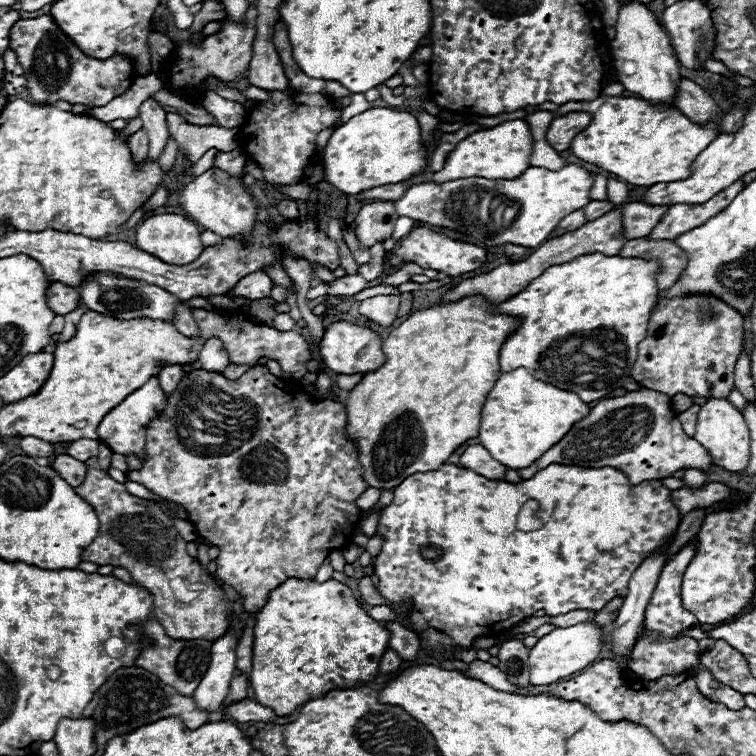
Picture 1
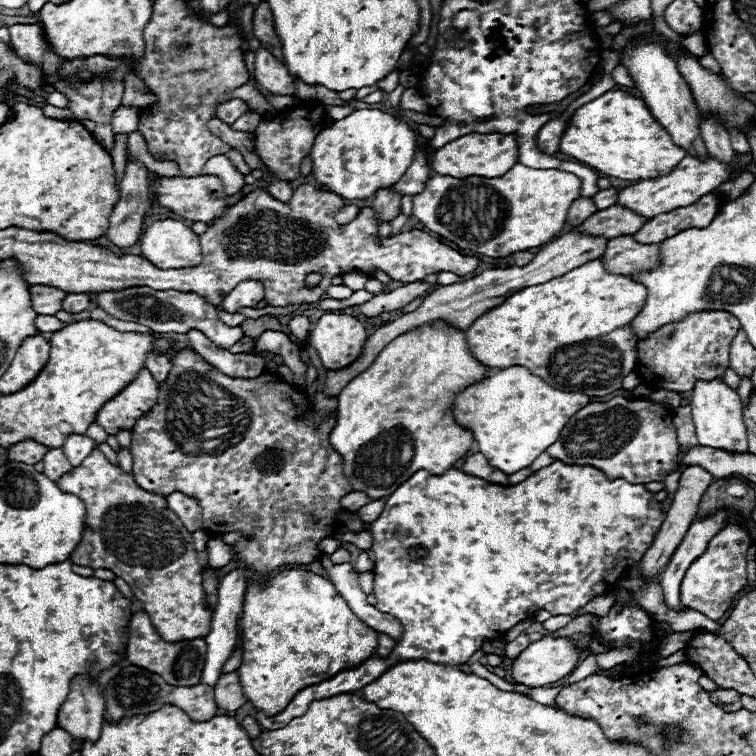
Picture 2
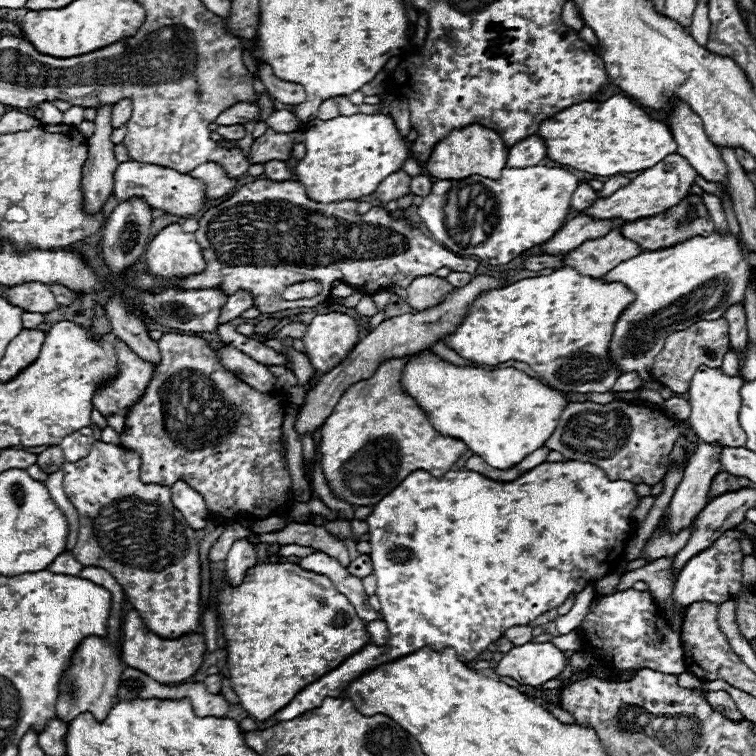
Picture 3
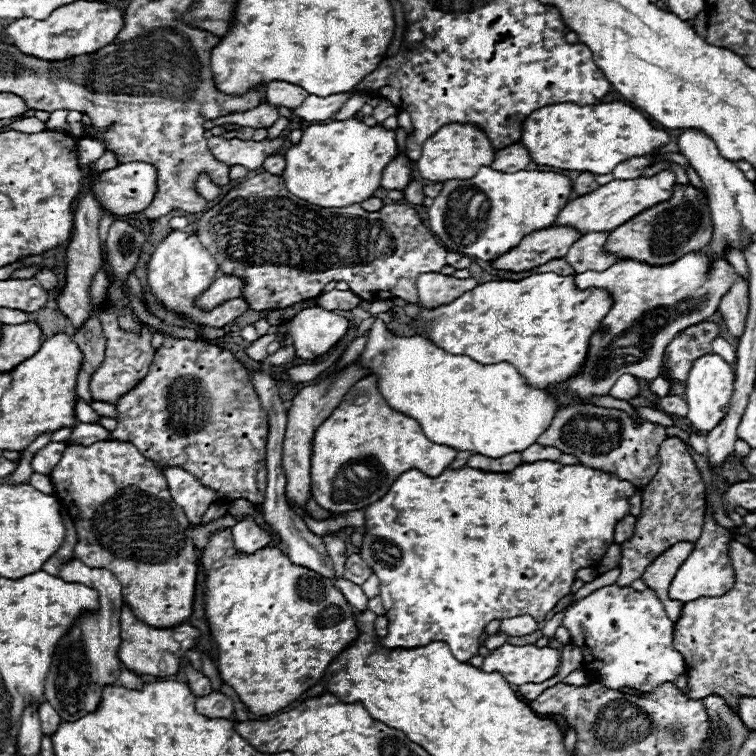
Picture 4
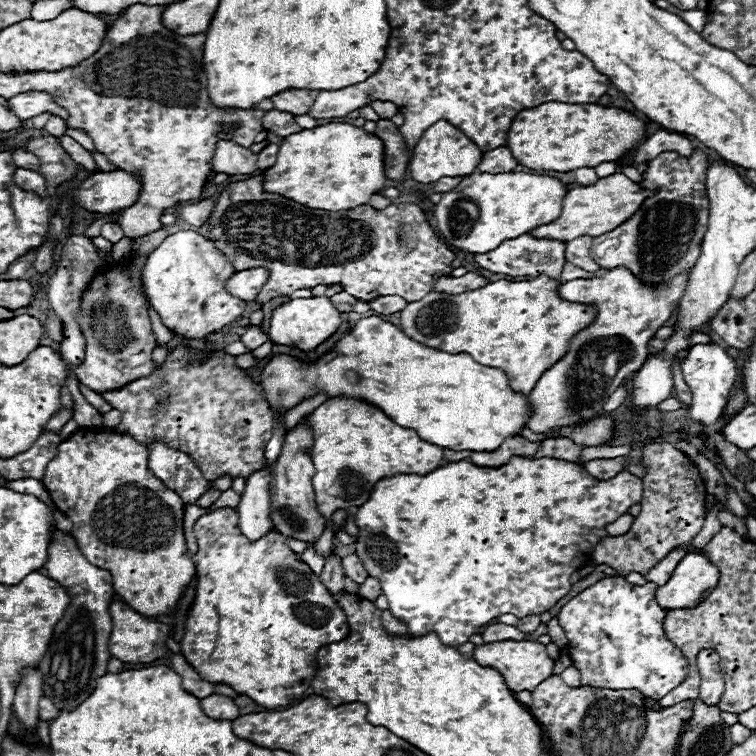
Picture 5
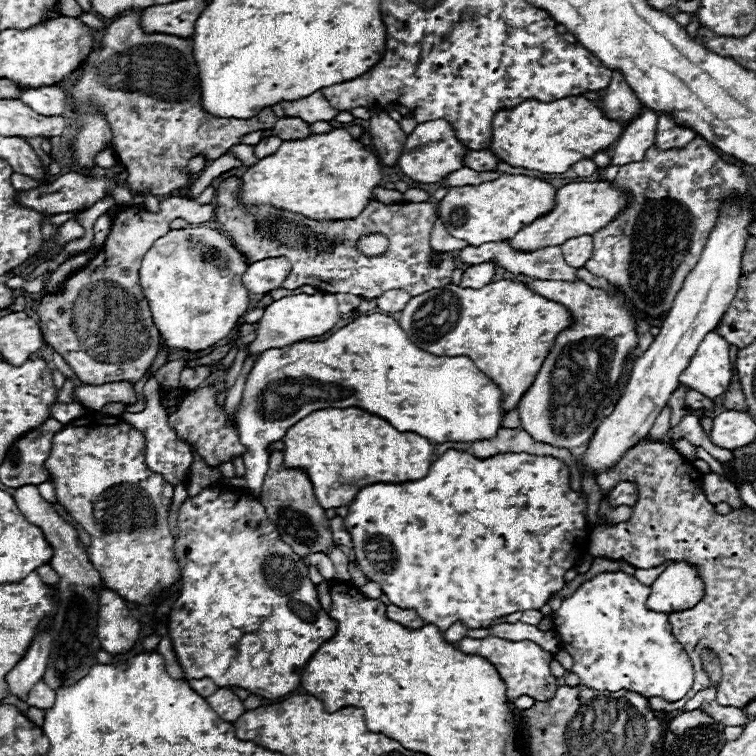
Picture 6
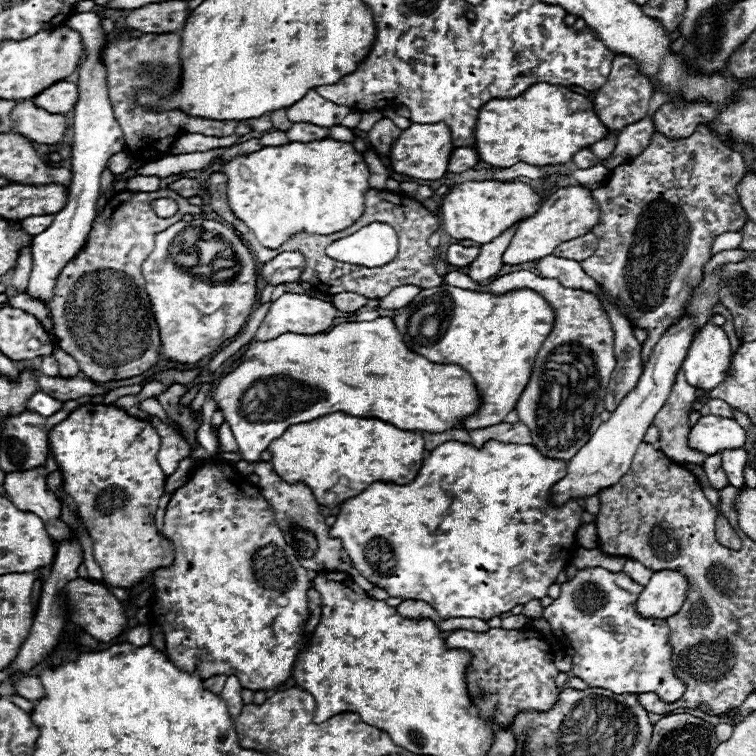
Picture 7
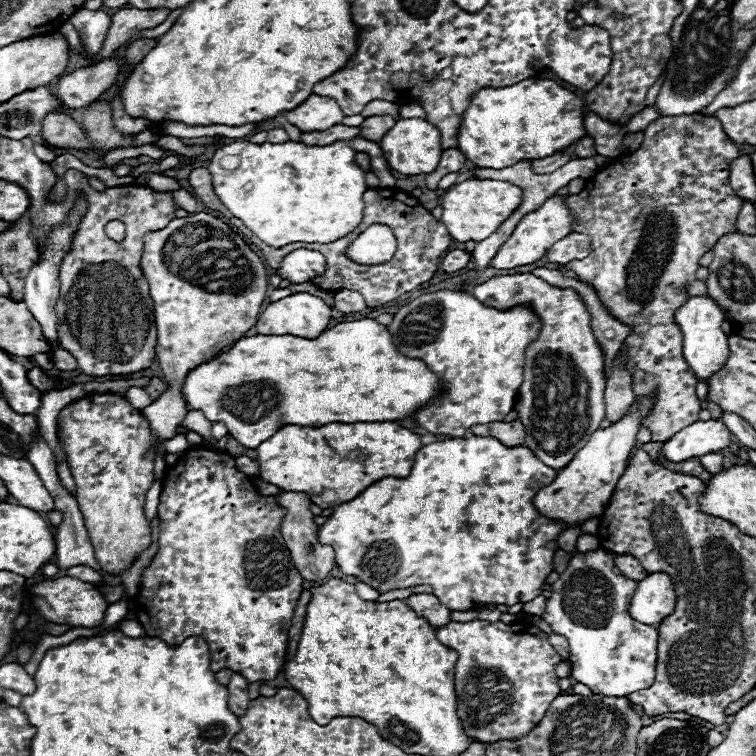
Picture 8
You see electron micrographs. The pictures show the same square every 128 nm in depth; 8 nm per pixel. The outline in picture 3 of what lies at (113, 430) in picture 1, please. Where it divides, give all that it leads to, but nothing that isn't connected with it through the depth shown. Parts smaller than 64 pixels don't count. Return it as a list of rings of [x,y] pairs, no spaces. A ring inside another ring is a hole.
[[[122,340],[114,344],[118,358],[118,374],[110,382],[98,386],[92,404],[104,414],[126,414],[130,406],[144,394],[154,366],[134,354]]]

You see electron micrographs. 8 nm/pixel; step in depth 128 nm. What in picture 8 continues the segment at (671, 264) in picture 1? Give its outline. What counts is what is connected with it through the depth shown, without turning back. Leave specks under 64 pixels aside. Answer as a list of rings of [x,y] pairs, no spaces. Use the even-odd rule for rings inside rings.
[[[574,232],[558,240],[554,246],[550,246],[550,250],[546,252],[546,258],[552,264],[566,264],[572,260],[586,258],[588,254],[590,254],[590,238]]]

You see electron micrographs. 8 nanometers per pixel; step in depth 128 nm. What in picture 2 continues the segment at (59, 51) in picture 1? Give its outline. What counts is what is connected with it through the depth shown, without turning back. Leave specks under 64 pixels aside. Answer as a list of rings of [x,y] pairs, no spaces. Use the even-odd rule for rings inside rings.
[[[14,24],[8,30],[12,46],[24,62],[38,62],[44,66],[44,72],[54,72],[58,68],[58,62],[64,60],[54,54],[44,40],[40,24]],[[56,78],[48,80],[54,90],[66,94],[68,108],[72,110],[76,120],[94,120],[96,126],[96,138],[106,146],[106,152],[112,154],[114,148],[114,132],[112,132],[112,114],[120,106],[120,96],[124,92],[124,86],[120,82],[104,84],[104,82],[78,82],[74,88],[70,88],[64,82],[58,82]]]

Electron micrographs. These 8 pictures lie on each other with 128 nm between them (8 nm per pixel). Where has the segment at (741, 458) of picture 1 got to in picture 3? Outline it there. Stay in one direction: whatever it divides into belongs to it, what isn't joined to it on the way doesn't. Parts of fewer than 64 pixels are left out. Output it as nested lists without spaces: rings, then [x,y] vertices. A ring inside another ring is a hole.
[[[700,366],[692,378],[690,390],[688,390],[688,402],[690,402],[690,426],[696,432],[696,436],[702,442],[716,442],[720,440],[724,446],[732,446],[732,448],[740,448],[746,444],[746,434],[740,428],[740,388],[742,388],[744,380],[740,376],[728,376],[724,374],[720,368],[708,368],[708,366]]]

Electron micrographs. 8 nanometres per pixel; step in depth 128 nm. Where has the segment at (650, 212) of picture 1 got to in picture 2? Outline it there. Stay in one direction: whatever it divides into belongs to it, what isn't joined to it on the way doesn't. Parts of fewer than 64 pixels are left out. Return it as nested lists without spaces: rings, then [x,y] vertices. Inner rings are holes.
[[[610,206],[606,210],[594,212],[588,220],[584,220],[574,230],[578,230],[578,234],[594,234],[594,236],[610,240],[610,238],[616,238],[618,234],[632,236],[644,222],[646,218],[630,212],[628,208]]]

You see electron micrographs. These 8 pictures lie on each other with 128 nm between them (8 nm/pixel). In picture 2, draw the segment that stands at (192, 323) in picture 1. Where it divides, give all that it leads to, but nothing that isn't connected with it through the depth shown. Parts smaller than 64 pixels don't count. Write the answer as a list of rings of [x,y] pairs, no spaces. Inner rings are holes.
[[[190,330],[188,334],[190,346],[212,366],[216,366],[222,374],[232,376],[232,378],[258,378],[264,368],[266,360],[262,356],[252,356],[252,354],[232,354],[228,350],[222,350],[214,346],[202,332]]]

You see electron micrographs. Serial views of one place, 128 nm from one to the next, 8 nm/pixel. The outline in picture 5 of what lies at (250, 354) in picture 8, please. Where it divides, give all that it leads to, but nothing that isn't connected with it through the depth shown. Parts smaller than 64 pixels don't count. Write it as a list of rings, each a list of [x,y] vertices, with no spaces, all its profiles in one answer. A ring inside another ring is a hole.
[[[368,316],[356,322],[356,326],[336,342],[336,346],[320,356],[316,362],[304,362],[290,354],[272,356],[260,374],[260,386],[268,408],[276,416],[284,416],[288,410],[296,408],[300,402],[324,392],[328,398],[358,398],[380,408],[388,418],[392,418],[402,428],[412,428],[418,436],[430,444],[450,450],[496,450],[508,436],[518,434],[518,430],[528,420],[528,398],[524,394],[512,392],[508,378],[498,368],[488,368],[472,360],[470,354],[448,354],[424,346],[408,338],[396,324],[382,320],[380,316]],[[268,468],[256,470],[248,476],[246,488],[242,492],[240,504],[238,504],[238,516],[240,516],[240,530],[246,538],[256,540],[264,536],[268,530],[274,530],[274,524],[270,520],[270,492],[268,492]]]

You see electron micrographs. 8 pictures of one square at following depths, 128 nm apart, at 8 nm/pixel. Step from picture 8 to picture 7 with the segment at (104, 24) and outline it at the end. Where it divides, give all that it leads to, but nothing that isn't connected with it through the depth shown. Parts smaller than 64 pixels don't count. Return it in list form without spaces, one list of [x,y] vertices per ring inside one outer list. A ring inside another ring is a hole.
[[[94,12],[74,14],[66,22],[72,30],[76,30],[82,38],[82,46],[86,52],[86,60],[78,66],[78,88],[80,88],[80,100],[72,108],[72,120],[70,120],[70,132],[72,134],[72,184],[68,192],[66,206],[54,214],[54,222],[32,240],[32,256],[34,266],[30,274],[30,282],[26,288],[26,294],[30,298],[40,300],[42,304],[50,304],[54,298],[56,280],[66,266],[70,258],[74,258],[80,248],[86,242],[86,236],[94,224],[96,216],[96,202],[100,194],[100,174],[116,152],[126,150],[124,132],[120,130],[112,106],[108,100],[108,86],[106,86],[106,68],[102,66],[102,50],[106,48],[108,36],[102,30],[102,18]]]

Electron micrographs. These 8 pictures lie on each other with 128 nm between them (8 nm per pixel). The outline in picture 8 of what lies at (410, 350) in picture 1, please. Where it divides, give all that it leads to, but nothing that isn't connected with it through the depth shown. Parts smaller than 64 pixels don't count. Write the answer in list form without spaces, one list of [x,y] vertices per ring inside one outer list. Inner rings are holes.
[[[356,422],[356,424],[326,424],[322,428],[310,426],[284,426],[266,442],[256,448],[256,460],[260,466],[260,478],[268,484],[276,484],[286,492],[304,492],[320,508],[334,508],[342,502],[356,498],[362,490],[380,478],[396,476],[406,478],[414,466],[416,452],[422,448],[418,434],[398,426],[396,422]],[[328,492],[334,492],[334,500],[326,500]]]

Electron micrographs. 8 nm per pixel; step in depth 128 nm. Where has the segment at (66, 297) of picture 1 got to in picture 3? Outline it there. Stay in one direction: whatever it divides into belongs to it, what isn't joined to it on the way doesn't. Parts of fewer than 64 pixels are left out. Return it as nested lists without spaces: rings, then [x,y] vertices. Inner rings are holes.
[[[26,282],[26,284],[4,288],[2,296],[12,306],[18,306],[26,312],[44,314],[44,312],[52,312],[58,306],[54,300],[54,294],[42,282]]]

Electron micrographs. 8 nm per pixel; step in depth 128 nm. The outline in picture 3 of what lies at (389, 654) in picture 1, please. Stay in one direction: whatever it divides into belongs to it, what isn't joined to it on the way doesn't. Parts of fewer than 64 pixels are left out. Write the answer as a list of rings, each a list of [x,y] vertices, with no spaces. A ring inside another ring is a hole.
[[[382,620],[382,622],[368,622],[368,624],[366,624],[366,630],[370,632],[372,642],[374,642],[374,644],[378,644],[378,646],[386,644],[386,642],[388,642],[388,638],[390,638],[388,628],[386,628],[386,622],[384,622],[384,620]]]

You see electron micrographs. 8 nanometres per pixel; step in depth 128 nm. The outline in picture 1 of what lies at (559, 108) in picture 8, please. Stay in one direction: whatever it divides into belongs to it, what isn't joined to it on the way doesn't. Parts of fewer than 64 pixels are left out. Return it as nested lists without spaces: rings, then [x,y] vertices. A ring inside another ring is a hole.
[[[598,96],[596,100],[571,101],[560,112],[584,111],[592,116],[586,130],[574,136],[570,150],[576,158],[596,164],[636,186],[682,180],[690,174],[692,160],[716,138],[714,124],[696,126],[678,108],[656,108],[632,96]]]

